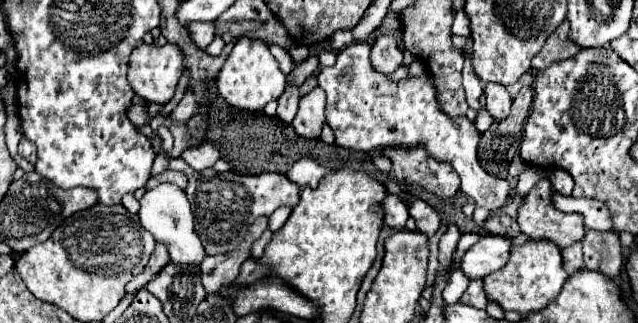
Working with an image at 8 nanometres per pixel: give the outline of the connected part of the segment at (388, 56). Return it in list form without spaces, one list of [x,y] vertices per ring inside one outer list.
[[[378,36],[374,48],[372,48],[372,66],[378,72],[394,72],[398,66],[402,66],[402,50],[394,36]]]

